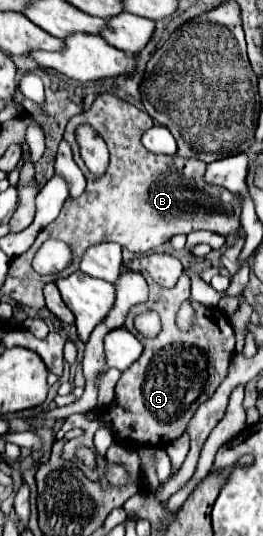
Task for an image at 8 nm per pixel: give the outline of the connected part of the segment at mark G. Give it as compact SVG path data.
M146 272L144 278L150 288L150 298L148 302L138 306L158 310L158 314L162 316L162 332L154 340L142 338L142 356L134 364L130 364L128 370L122 372L116 384L114 402L102 408L100 416L96 412L96 418L92 420L88 420L84 414L72 414L66 418L58 434L66 434L70 428L82 428L84 440L78 440L78 444L86 444L92 448L94 432L98 428L108 428L112 432L116 424L120 424L120 428L124 428L124 424L136 424L136 448L162 448L164 444L170 444L180 434L184 434L184 428L194 410L210 398L210 394L220 386L226 376L234 352L234 330L228 324L228 318L216 308L208 308L206 316L206 306L192 300L190 304L194 308L194 324L192 330L184 334L176 326L176 314L182 302L190 300L190 278L182 274L174 288L162 288L152 278L148 278Z

